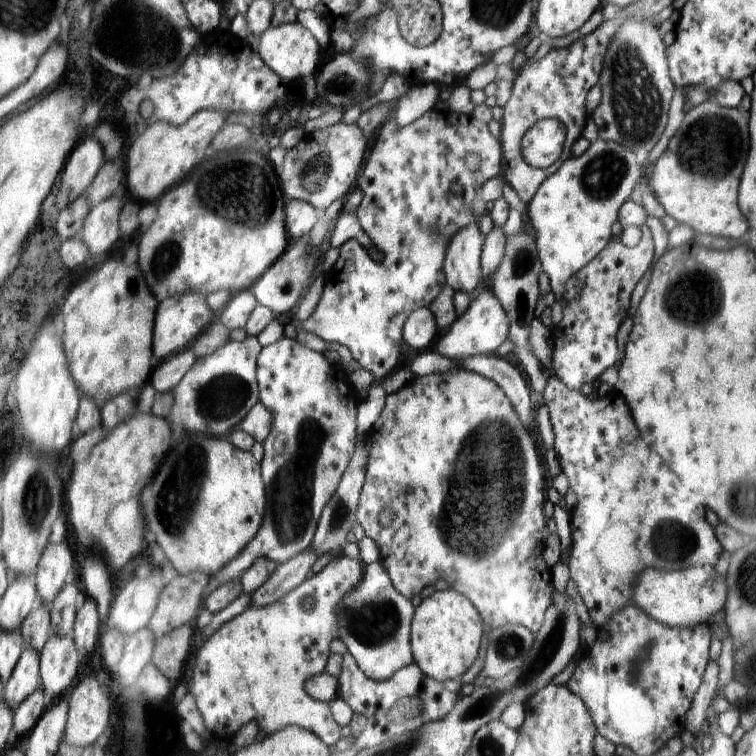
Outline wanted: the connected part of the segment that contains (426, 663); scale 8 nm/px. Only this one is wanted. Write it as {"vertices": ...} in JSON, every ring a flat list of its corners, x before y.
{"vertices":[[454,589,432,592,416,608,411,624,411,650,424,674,439,681,458,680,478,658,482,620,475,605]]}

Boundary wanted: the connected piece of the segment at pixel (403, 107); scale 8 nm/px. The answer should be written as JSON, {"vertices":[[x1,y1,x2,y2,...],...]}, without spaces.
{"vertices":[[432,82,410,87,408,92,398,99,394,114,395,122,401,128,414,122,428,113,428,110,436,104,436,98,438,98,438,86]]}

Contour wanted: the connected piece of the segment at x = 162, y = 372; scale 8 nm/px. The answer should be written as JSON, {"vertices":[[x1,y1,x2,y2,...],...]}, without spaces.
{"vertices":[[183,350,166,362,157,363,151,382,157,392,172,392,182,382,186,371,196,362,193,350]]}

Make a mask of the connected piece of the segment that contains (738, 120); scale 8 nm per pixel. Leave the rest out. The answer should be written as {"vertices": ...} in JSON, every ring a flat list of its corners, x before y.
{"vertices":[[703,102,700,106,691,106,685,112,684,120,678,132,672,136,667,149,655,161,647,176,648,184,662,204,665,214,672,216,679,224,687,225,697,234,742,238,748,232,748,222,738,208,738,182,742,168,748,156,748,120,740,110,728,110,718,103]]}

